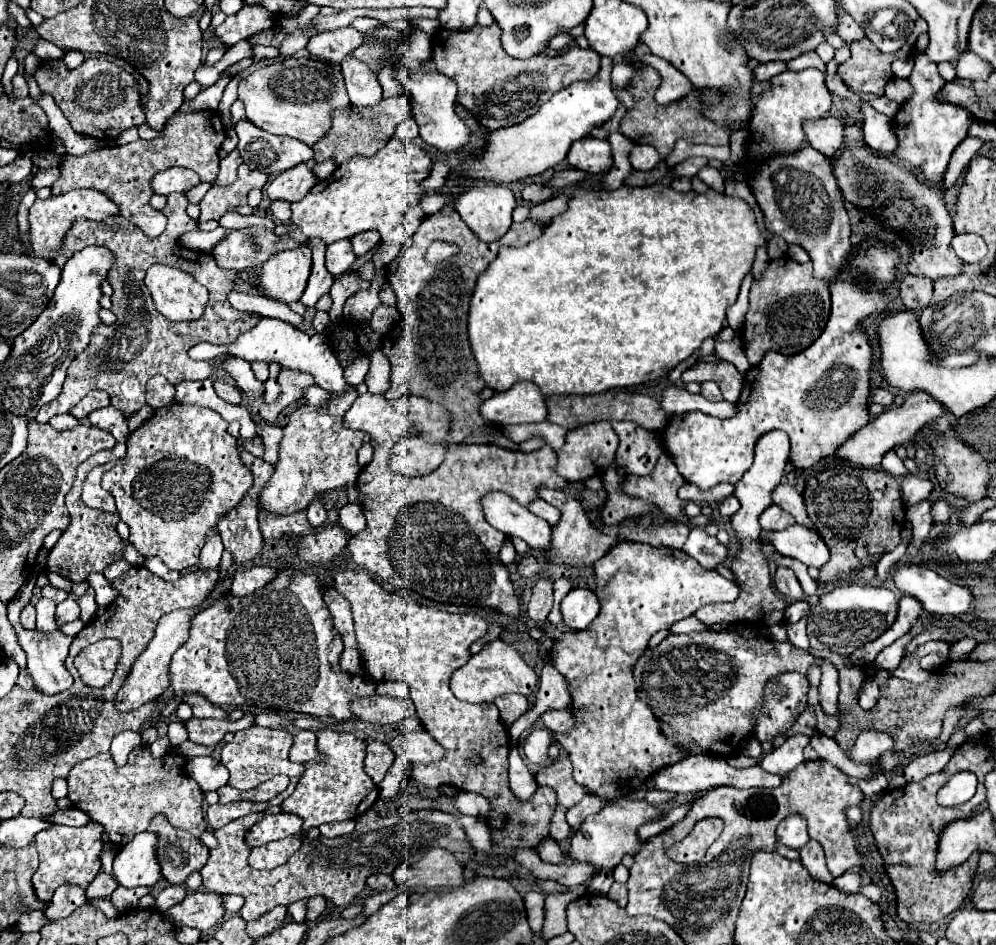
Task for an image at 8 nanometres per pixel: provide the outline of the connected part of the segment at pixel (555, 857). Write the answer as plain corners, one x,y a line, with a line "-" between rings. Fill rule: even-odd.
542,838
536,846
536,852
540,854
540,858
544,860
544,862
550,862
550,864
570,864
572,860
568,858
568,852
564,852
562,850
562,846
558,844
558,842
554,842
552,838

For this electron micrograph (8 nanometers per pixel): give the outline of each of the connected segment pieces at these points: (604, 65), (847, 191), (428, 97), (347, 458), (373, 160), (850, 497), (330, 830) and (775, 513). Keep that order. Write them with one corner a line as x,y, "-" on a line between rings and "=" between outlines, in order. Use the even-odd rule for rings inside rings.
601,57
600,72
586,82
574,82
568,88
556,92
540,110
528,116
524,122
494,130
488,138
488,146
480,158
470,158
462,164
460,174
470,178
486,178
490,182
506,184
526,176
540,174
560,164
572,142
588,138
590,132
608,122
618,107
616,96
612,96
612,58
=
846,126
844,134
848,140
846,150
834,166
834,176
844,198
856,206
870,208
870,214
880,216
886,226
898,230
906,238
912,238
914,256
908,264
910,274
926,276
932,282
948,276
960,276
964,260
958,258
950,246
954,238
954,228
946,212
942,194
926,184
920,184
910,172
892,164
890,160
872,156
862,140
858,140
862,138
862,130
858,130
856,126
=
410,22
410,28
412,28
412,34
410,34
410,40
408,42
402,42
400,46
392,48
392,46
384,46
384,44
374,44
374,42
364,42
360,48
356,48
356,52
352,52
358,60
366,62
374,72
390,62
392,58
398,58
400,60
400,70
396,74
396,78
402,82
404,90
408,96
412,96
410,104
412,104
412,112
414,112
414,118
420,126
420,138
434,146
442,156
448,156
452,152
458,152
460,148
464,148
470,138
472,138
472,130
456,116
454,112
454,106
456,106
456,84
452,78
440,74
440,72
432,72
432,74
426,74
420,70
420,62
426,60
430,56
430,40
424,32
416,30
414,24
=
348,386
342,394
328,394
330,398
326,408
314,408
304,404
290,414
284,428
280,460
274,464
276,470
260,494
260,510
292,514
304,510
320,492
326,492
330,488
352,488
356,484
360,472
356,456
366,438
366,432
344,428
342,416
358,398
358,392
354,386
=
392,138
380,152
370,158
354,156
332,172
326,180
318,182
306,198
292,204
292,222
306,234
324,240
326,244
350,238
362,230
378,230
382,236
382,246
374,256
376,274
372,278
372,286
368,290
356,292
344,304
344,320
362,322
370,320
374,308
380,306
378,290
384,280
384,268
390,260
394,260
406,244
412,242
416,228
422,224
424,214
418,208
422,198
420,182
428,176
432,168
432,160
424,152
422,146
412,142
402,142
=
838,464
814,474
808,480
802,496
810,520
816,524
818,534
830,550
828,564
820,568
818,584
836,586
842,582
840,574
848,574
850,584
874,584
876,568
860,568
860,560
854,552
858,542
860,548
868,550
868,556
882,556
900,544
900,532
904,526
904,502
896,478
884,470
=
344,820
344,822
328,822
328,824
320,824
320,834
322,836
328,836
328,838
334,838
334,836
344,836
348,832
354,830
354,824
356,820
=
768,506
760,514
762,530
784,530
790,524
794,524
794,518
788,512
784,512
780,506

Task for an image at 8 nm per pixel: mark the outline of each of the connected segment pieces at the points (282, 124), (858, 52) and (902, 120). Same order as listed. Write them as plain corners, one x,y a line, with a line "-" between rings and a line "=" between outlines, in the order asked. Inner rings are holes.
288,58
240,80
238,98
246,106
246,118
274,135
296,138
314,146
332,126
332,112
350,104
340,64
326,64
310,58
=
918,18
912,34
908,36
908,44
898,50
896,54
882,54
876,50
876,46
870,40
856,40
850,44
852,56
838,66
838,74
844,80
844,84
858,94
874,94
882,96
884,86
892,76
890,62
896,58
906,58
912,54
912,48
916,44
916,38
928,30
926,22
=
918,54
914,58
914,70
908,82
912,84
914,92
900,106
900,110
896,112
892,120
896,138
898,138
898,148
894,150
892,156
898,158
900,162
914,162
914,166
922,170
926,180
942,180
948,168
950,156
954,148
966,138
968,128
974,122
974,116
960,106
938,100
938,92
942,90
946,82
938,74
936,64
932,64
924,54

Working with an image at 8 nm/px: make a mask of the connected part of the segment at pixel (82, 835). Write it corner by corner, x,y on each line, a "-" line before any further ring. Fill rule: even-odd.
98,822
86,824
82,828
70,826
52,826
36,834
36,846
40,854
40,868
36,870
32,882
40,900
50,902
54,890
68,882
78,886
88,886
100,870
100,850
102,850
102,832
104,828

